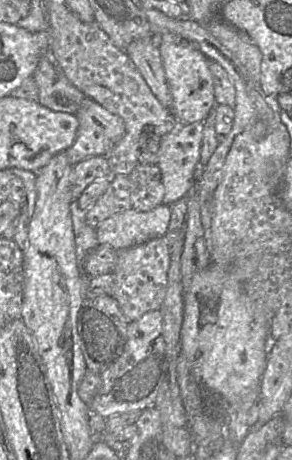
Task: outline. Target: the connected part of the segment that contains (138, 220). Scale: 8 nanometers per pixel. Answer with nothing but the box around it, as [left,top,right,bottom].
[94,203,170,250]

